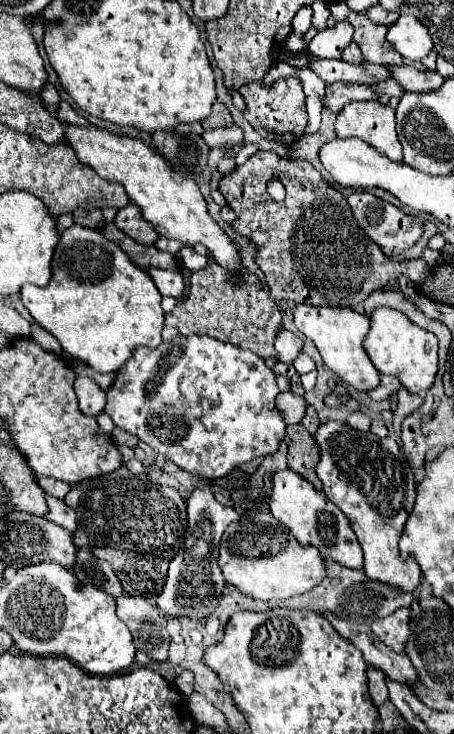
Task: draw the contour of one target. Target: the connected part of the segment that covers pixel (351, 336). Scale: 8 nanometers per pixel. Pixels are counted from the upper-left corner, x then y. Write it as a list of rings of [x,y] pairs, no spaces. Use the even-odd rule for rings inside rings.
[[[296,305],[294,307],[294,323],[298,331],[302,331],[310,341],[314,341],[316,349],[320,351],[324,363],[340,377],[342,383],[356,391],[370,391],[380,385],[380,373],[372,365],[366,349],[364,339],[370,329],[370,319],[354,309],[346,307],[310,307],[310,305]]]

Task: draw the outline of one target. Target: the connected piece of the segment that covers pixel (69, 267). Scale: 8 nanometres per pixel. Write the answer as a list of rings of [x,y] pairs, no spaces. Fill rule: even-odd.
[[[72,225],[60,235],[52,259],[52,279],[46,287],[24,285],[20,291],[24,307],[30,311],[36,323],[40,323],[48,333],[52,333],[62,349],[74,359],[90,365],[98,373],[114,373],[136,347],[158,347],[162,343],[164,311],[160,305],[162,295],[150,281],[150,275],[136,267],[118,245],[108,241],[100,231]]]

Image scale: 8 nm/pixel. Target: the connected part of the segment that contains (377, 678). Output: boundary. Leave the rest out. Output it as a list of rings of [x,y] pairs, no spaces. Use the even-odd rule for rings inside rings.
[[[366,669],[366,675],[368,675],[368,687],[370,687],[370,695],[372,695],[374,705],[384,703],[386,693],[388,693],[388,685],[386,685],[384,673],[380,669]]]

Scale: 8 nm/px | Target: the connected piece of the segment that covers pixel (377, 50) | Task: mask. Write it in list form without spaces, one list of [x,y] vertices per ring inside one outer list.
[[[344,1],[330,5],[330,11],[336,21],[350,21],[354,25],[354,41],[360,45],[366,63],[386,63],[386,65],[402,65],[400,53],[392,49],[386,39],[388,27],[372,23],[364,13],[354,13],[348,9]]]

